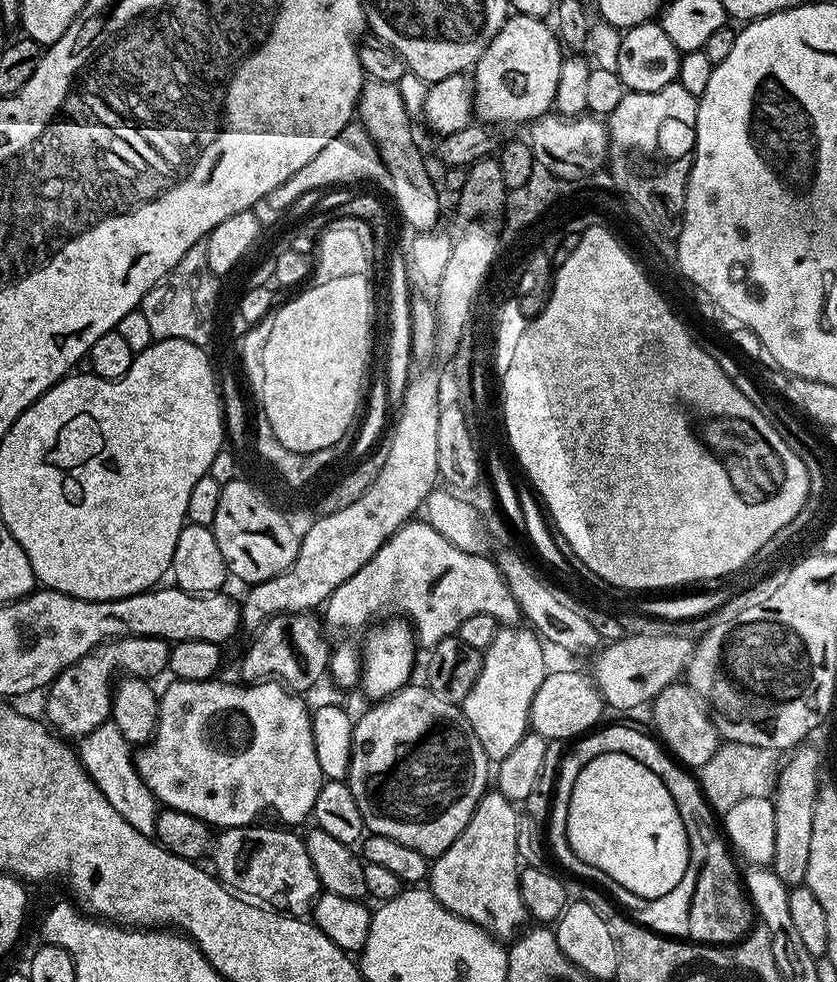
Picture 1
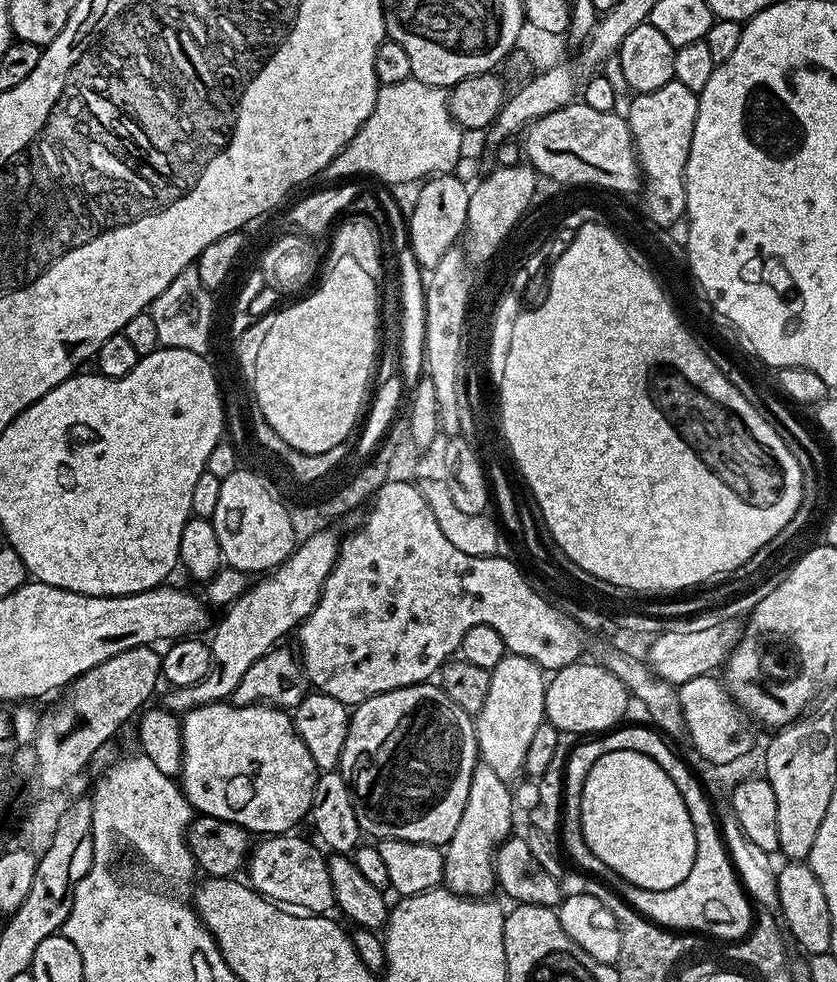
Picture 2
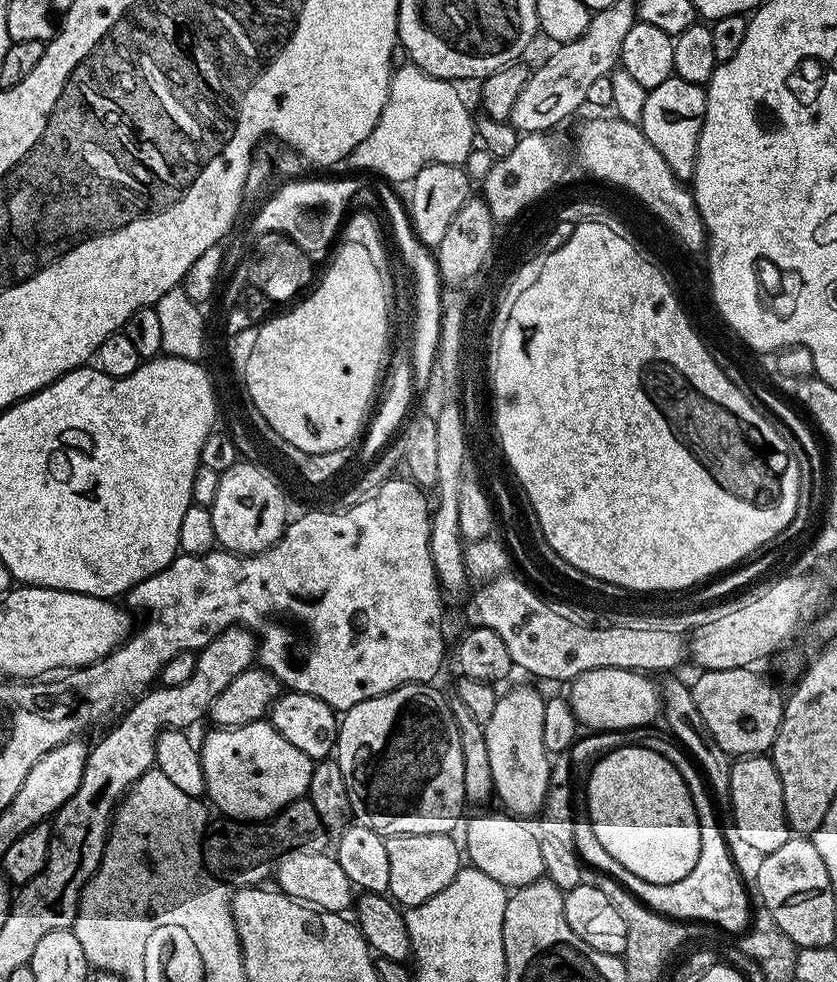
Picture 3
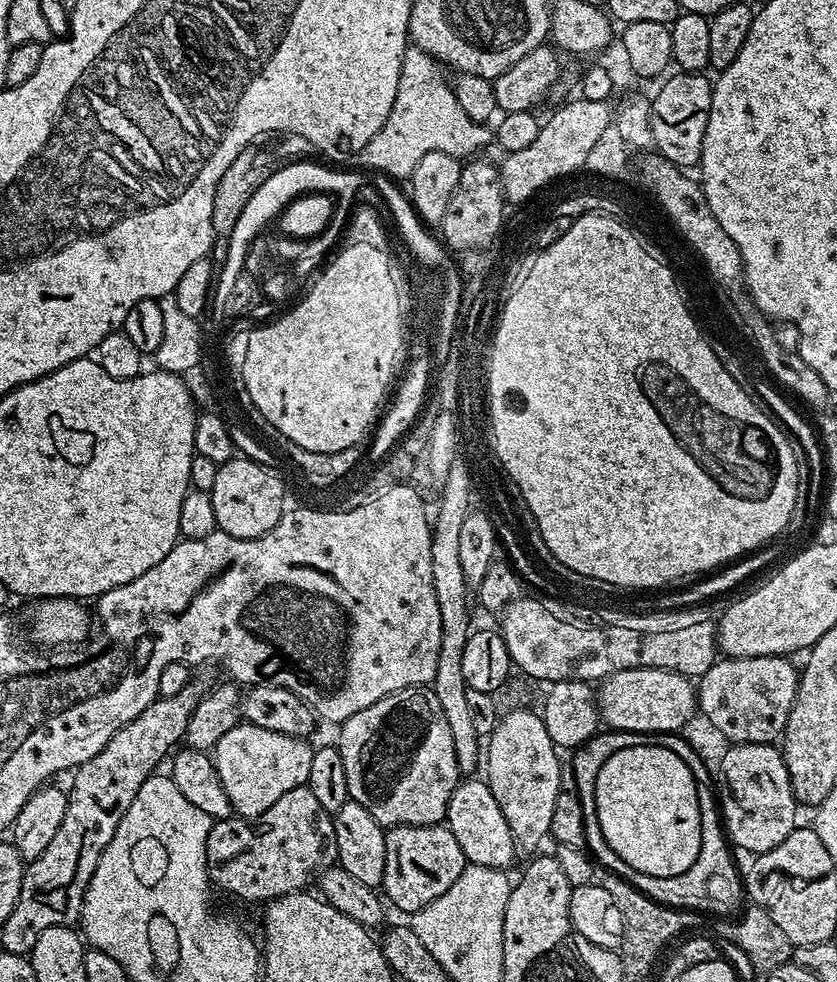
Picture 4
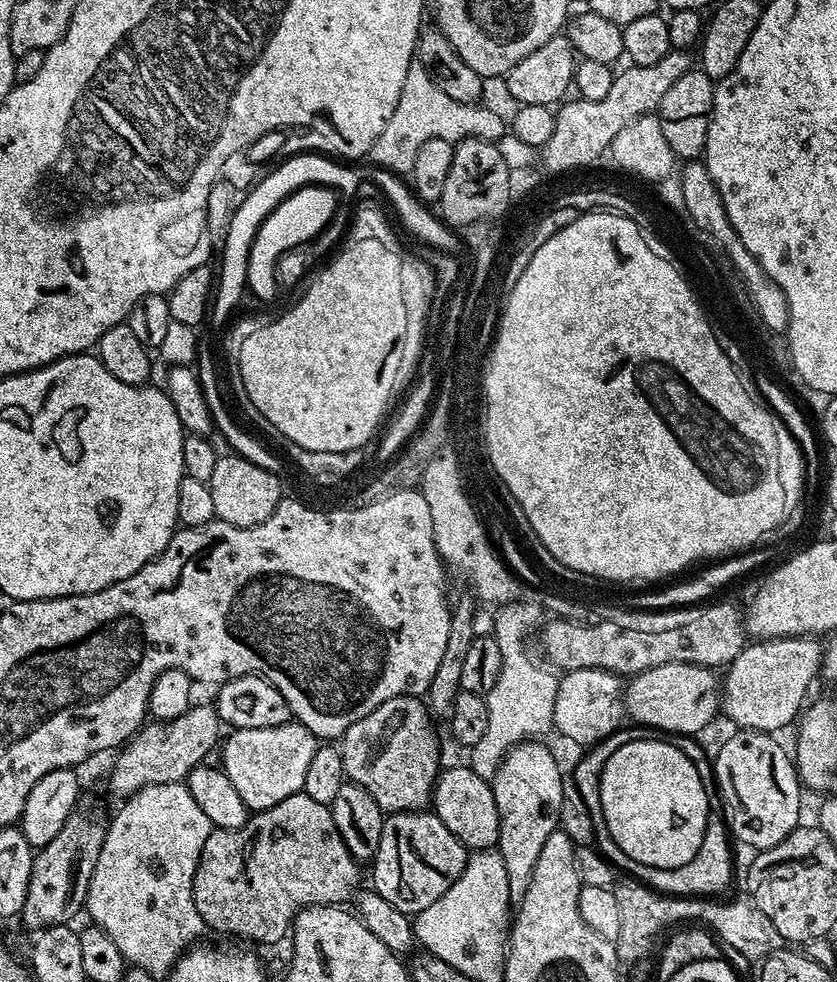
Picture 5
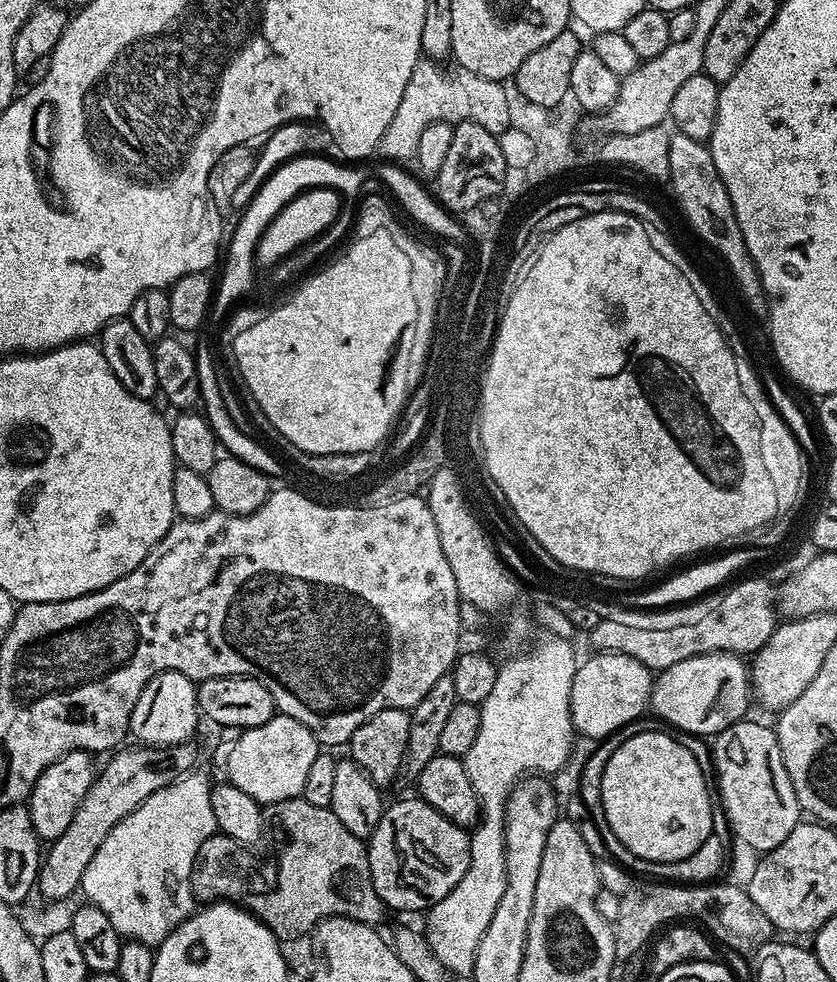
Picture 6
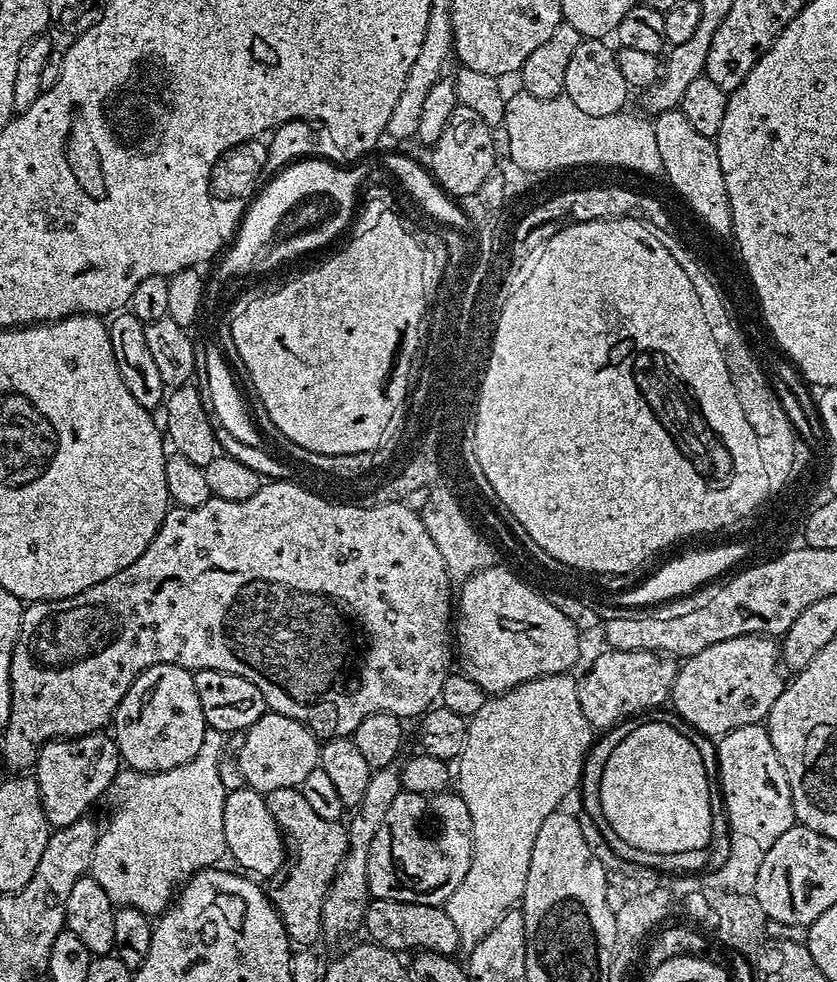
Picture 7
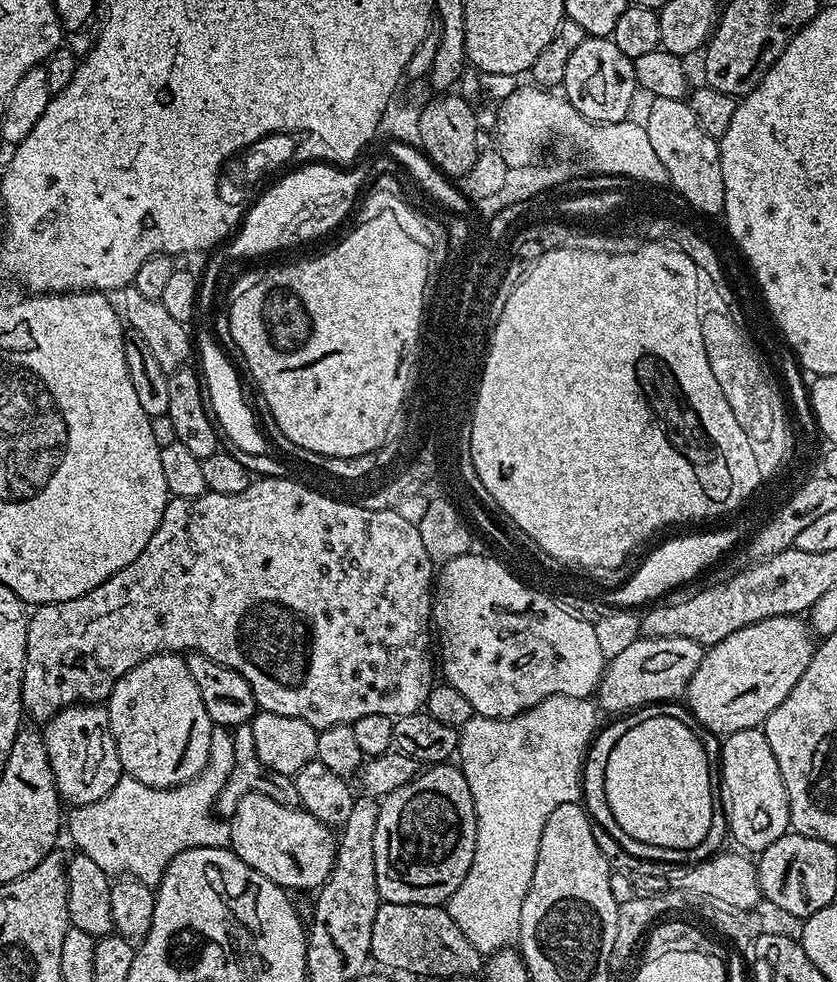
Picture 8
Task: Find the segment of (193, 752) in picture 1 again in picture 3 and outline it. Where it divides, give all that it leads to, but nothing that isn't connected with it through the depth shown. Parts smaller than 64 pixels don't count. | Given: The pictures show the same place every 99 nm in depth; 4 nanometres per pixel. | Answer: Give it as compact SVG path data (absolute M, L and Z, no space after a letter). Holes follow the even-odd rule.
M267 719L255 720L237 728L213 727L212 733L199 745L200 761L204 771L204 791L207 799L212 799L211 807L225 812L225 817L237 822L263 822L271 820L276 813L290 806L296 800L307 797L313 760L298 746L293 746L278 734L276 727Z

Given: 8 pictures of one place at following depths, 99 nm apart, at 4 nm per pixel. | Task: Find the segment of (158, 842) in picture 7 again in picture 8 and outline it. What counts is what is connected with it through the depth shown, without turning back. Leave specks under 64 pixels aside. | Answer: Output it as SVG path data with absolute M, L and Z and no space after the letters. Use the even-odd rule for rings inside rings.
M216 726L212 730L212 749L208 755L208 765L190 782L179 784L173 788L155 788L146 786L146 782L138 782L132 776L121 775L120 781L93 804L78 804L66 816L66 832L72 835L79 851L89 856L97 866L109 874L132 876L144 884L159 885L164 876L166 866L182 850L191 848L226 848L232 839L232 826L227 819L219 820L212 811L216 808L216 799L220 791L228 788L228 775L234 766L234 742L232 732L227 727Z

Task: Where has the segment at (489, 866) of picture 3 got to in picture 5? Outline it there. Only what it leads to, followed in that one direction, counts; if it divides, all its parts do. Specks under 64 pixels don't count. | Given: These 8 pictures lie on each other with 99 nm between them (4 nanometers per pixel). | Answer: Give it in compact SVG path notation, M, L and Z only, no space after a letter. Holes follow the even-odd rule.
M470 766L464 768L445 767L432 791L431 807L436 816L446 822L446 830L454 834L469 850L492 850L500 842L500 819L498 806L494 802L491 783L483 780Z

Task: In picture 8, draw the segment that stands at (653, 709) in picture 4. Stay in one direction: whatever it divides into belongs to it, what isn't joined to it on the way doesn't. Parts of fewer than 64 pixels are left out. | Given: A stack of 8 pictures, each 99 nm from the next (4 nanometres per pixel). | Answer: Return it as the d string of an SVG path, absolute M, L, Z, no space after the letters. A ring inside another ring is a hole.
M800 616L766 618L742 630L734 630L734 634L730 634L722 642L711 645L705 651L698 670L694 670L694 678L690 678L688 683L686 707L700 726L721 738L738 730L760 728L764 719L782 702L782 698L786 698L786 694L794 690L798 678L806 674L806 666L810 666L813 651L814 633L809 621Z

